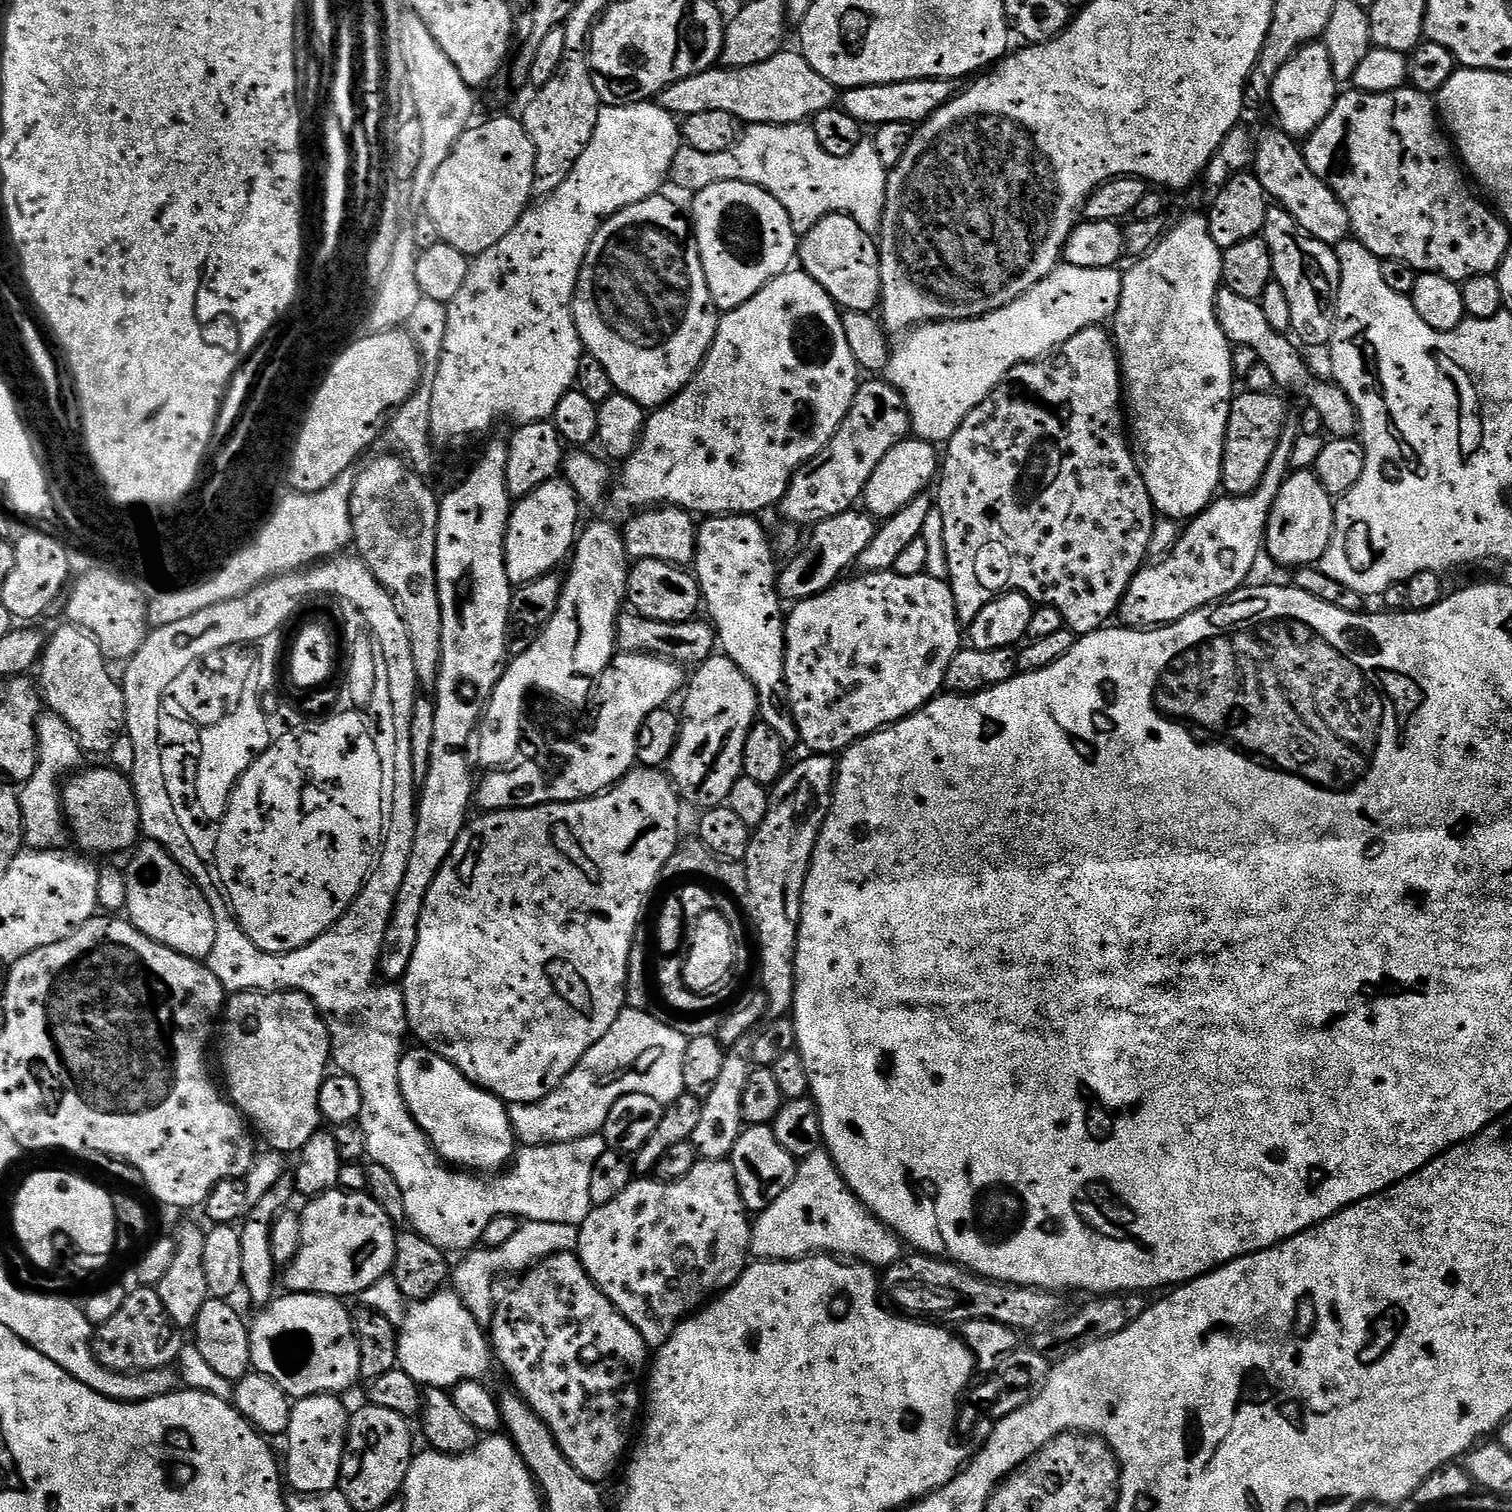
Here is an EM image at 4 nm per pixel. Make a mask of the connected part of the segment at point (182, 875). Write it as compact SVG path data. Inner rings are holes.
M149 839L143 843L131 853L132 861L126 864L127 919L154 942L191 960L207 961L216 941L216 916L210 902L196 881L164 847Z

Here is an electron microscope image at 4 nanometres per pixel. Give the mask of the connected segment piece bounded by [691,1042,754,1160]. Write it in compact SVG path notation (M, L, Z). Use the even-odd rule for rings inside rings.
M741 1042L734 1045L725 1055L722 1071L718 1074L718 1082L714 1082L714 1090L703 1097L702 1118L694 1130L691 1142L697 1153L705 1160L727 1160L734 1150L734 1142L738 1142L745 1127L742 1118L742 1090L746 1090L746 1078L750 1078L752 1069L752 1045Z

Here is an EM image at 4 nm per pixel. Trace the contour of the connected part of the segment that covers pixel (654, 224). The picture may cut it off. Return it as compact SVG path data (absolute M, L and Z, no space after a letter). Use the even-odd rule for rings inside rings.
M657 194L634 206L626 206L626 210L614 214L610 219L601 223L600 229L594 234L594 242L590 242L590 250L586 254L580 277L576 283L576 293L572 299L572 317L580 335L581 345L586 349L587 355L598 358L598 362L606 366L606 374L610 374L613 389L619 395L628 396L634 402L638 402L646 410L655 410L660 405L668 403L692 381L696 371L708 357L708 351L716 337L716 327L720 325L720 316L715 302L712 301L710 290L706 286L706 274L702 270L694 229L689 217L685 213L684 216L680 213L680 208L674 201L667 200L664 194Z

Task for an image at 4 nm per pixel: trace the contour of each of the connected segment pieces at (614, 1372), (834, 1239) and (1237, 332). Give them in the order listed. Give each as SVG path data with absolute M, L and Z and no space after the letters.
M559 1252L546 1257L544 1260L539 1260L517 1280L520 1281L504 1297L499 1297L496 1313L492 1315L490 1347L495 1359L498 1361L499 1367L501 1364L504 1367L505 1374L512 1379L513 1385L511 1384L511 1387L533 1408L542 1422L549 1428L553 1438L561 1448L562 1454L566 1454L570 1466L574 1466L574 1470L578 1470L578 1474L582 1474L582 1478L605 1482L604 1480L610 1479L615 1474L616 1467L620 1463L620 1467L625 1463L626 1457L634 1444L634 1433L638 1428L636 1415L639 1412L641 1415L642 1412L642 1385L645 1383L646 1369L650 1364L648 1344L642 1338L640 1331L616 1309L614 1302L610 1302L610 1298L606 1298L606 1294L602 1294L602 1290L598 1290L598 1286L588 1277L579 1256L575 1252Z
M821 1150L803 1157L797 1163L796 1173L794 1174L794 1182L790 1182L790 1186L786 1186L786 1190L782 1190L782 1194L778 1194L778 1198L774 1198L774 1202L767 1210L759 1213L755 1217L752 1226L752 1250L751 1255L755 1257L757 1261L761 1260L801 1260L803 1256L810 1256L813 1254L831 1254L837 1258L855 1258L859 1263L870 1264L877 1270L883 1270L889 1268L889 1266L895 1261L905 1255L906 1248L902 1243L899 1236L895 1232L889 1230L889 1228L883 1224L878 1217L866 1207L865 1204L860 1201L855 1194L848 1188L848 1183L842 1178L842 1174L836 1168L836 1163L833 1162L832 1156L827 1150Z
M1221 287L1220 291L1216 293L1216 317L1233 345L1250 346L1250 350L1254 350L1258 354L1260 363L1266 366L1266 370L1270 370L1270 374L1274 374L1274 382L1277 386L1289 384L1290 387L1297 388L1308 399L1307 407L1318 410L1318 414L1322 414L1325 429L1329 433L1332 431L1333 437L1352 438L1357 435L1356 407L1350 402L1350 398L1334 382L1329 382L1327 379L1325 379L1326 381L1315 380L1312 377L1307 362L1300 357L1299 350L1301 351L1301 349L1285 333L1274 330L1274 326L1270 326L1266 314L1262 314L1259 300L1238 298L1238 294L1234 294L1234 290Z

